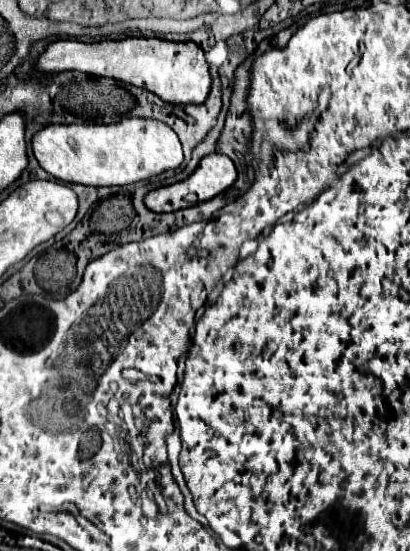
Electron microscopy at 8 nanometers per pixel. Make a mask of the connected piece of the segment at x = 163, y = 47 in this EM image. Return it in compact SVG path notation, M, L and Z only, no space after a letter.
M127 38L127 40L101 40L93 44L57 40L49 44L35 60L37 72L65 72L79 70L93 76L115 78L157 94L169 104L201 104L205 102L211 86L209 64L201 46L195 42L169 42L161 38Z

